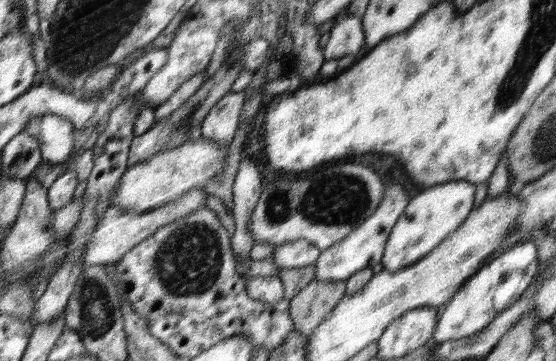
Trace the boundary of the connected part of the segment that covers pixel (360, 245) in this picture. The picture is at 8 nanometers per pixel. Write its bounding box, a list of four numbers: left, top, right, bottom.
[314,184,409,280]

